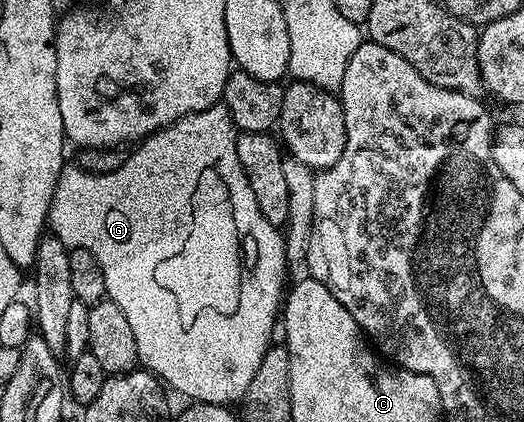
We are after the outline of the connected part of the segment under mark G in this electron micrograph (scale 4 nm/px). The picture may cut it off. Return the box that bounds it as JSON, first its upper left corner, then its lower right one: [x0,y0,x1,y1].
[49,103,287,405]

